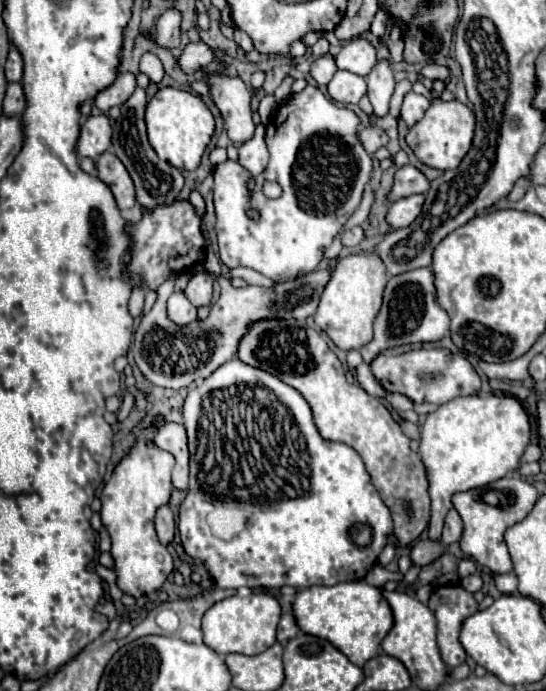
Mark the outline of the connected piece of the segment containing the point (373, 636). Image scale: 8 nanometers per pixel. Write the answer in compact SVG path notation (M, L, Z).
M350 581L338 583L332 587L308 587L296 593L296 601L292 605L298 627L304 633L314 637L328 639L336 649L346 653L350 661L358 667L364 667L368 659L376 655L376 647L380 647L382 639L394 625L394 615L388 601L382 597L382 591L368 585L366 581Z

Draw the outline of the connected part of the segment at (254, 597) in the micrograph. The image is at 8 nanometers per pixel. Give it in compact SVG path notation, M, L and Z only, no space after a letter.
M252 593L248 597L226 597L212 605L202 617L204 643L216 653L244 653L258 655L276 643L276 627L280 621L280 603L266 593Z

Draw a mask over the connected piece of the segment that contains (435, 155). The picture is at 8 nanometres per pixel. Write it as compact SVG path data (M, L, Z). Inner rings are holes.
M434 95L430 99L430 107L424 113L424 117L408 131L406 143L414 151L420 163L432 169L448 171L448 169L456 169L464 159L464 155L470 151L474 139L474 127L476 127L476 117L470 107L460 103L458 99L442 101L438 95Z

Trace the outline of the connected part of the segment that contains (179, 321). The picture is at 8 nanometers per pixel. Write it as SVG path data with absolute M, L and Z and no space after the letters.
M182 291L170 295L170 299L168 299L168 317L178 327L184 327L184 325L188 325L196 319L196 309L194 309L194 305L190 305L190 301L186 299L186 295Z

